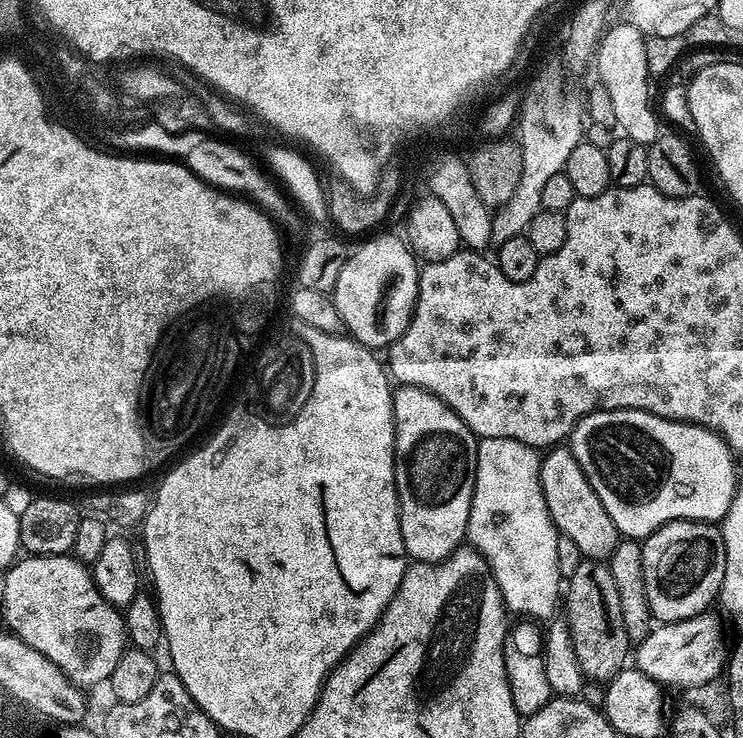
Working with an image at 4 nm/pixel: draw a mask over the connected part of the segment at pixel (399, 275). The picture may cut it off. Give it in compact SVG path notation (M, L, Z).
M376 236L351 249L330 295L338 306L338 314L342 314L347 335L367 348L384 350L412 321L419 289L420 268L412 249L401 237L399 240L396 236Z

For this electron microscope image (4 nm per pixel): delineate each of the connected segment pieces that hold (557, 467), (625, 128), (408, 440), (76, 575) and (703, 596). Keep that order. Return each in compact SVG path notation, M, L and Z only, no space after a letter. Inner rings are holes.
M556 446L543 453L540 481L548 513L556 523L557 532L561 536L569 536L584 558L597 562L607 561L622 537L610 514L606 514L606 506L598 502L598 494L594 494L586 474L582 474L582 466L578 466L571 447Z
M614 26L607 39L602 41L594 57L594 67L598 82L606 86L614 105L616 128L634 142L645 146L654 144L662 131L662 125L656 121L657 109L652 109L652 96L648 93L648 67L646 66L646 36L637 27Z
M413 384L399 385L392 394L392 418L396 428L396 505L400 511L400 529L405 553L421 564L437 564L451 556L468 535L470 506L476 481L478 437L458 418L446 402Z
M28 554L23 558L2 576L7 631L38 650L38 654L46 654L73 684L103 685L126 647L124 618L117 605L96 589L91 571L75 555Z
M672 520L668 524L663 524L656 532L643 537L642 540L642 574L646 582L646 598L648 608L652 611L653 621L660 624L678 623L680 620L692 619L703 613L707 613L712 608L711 604L717 603L722 586L722 578L726 574L726 546L724 545L724 535L720 533L719 527L715 523L706 520Z

